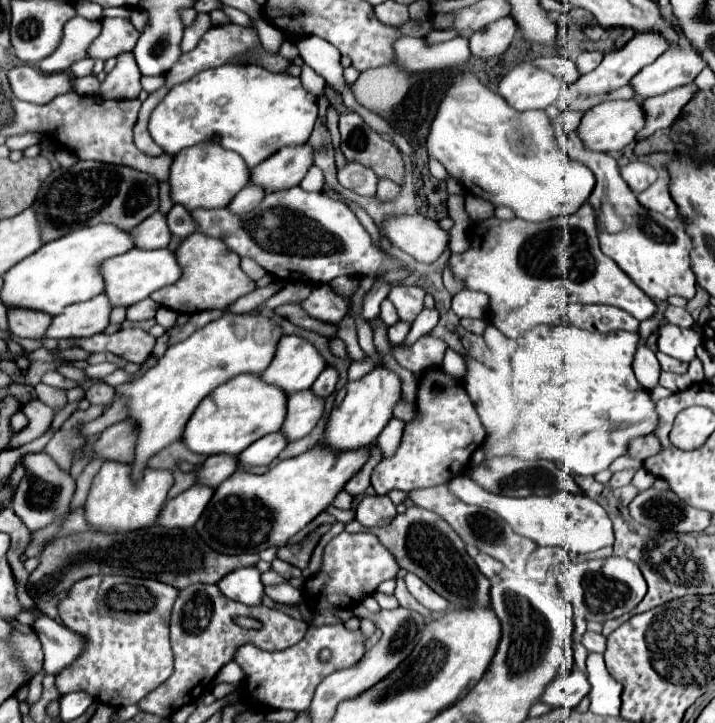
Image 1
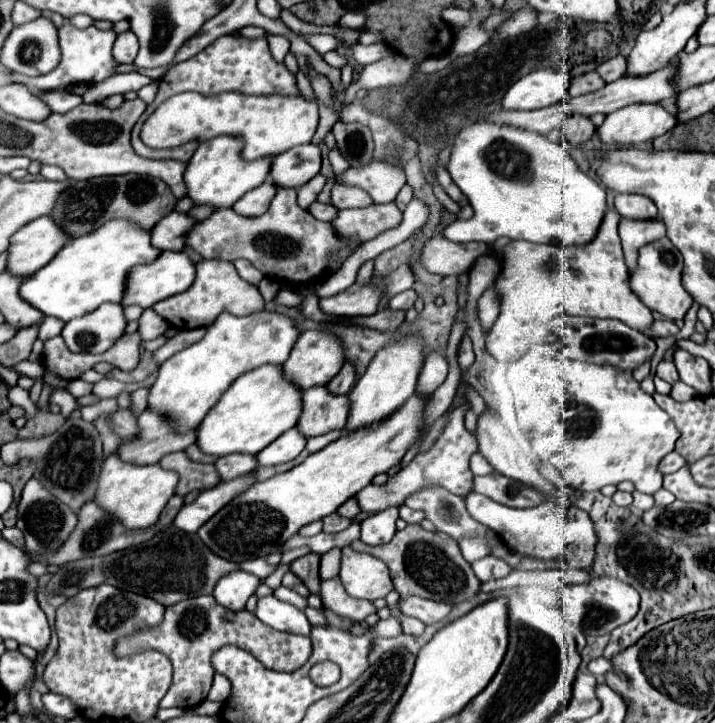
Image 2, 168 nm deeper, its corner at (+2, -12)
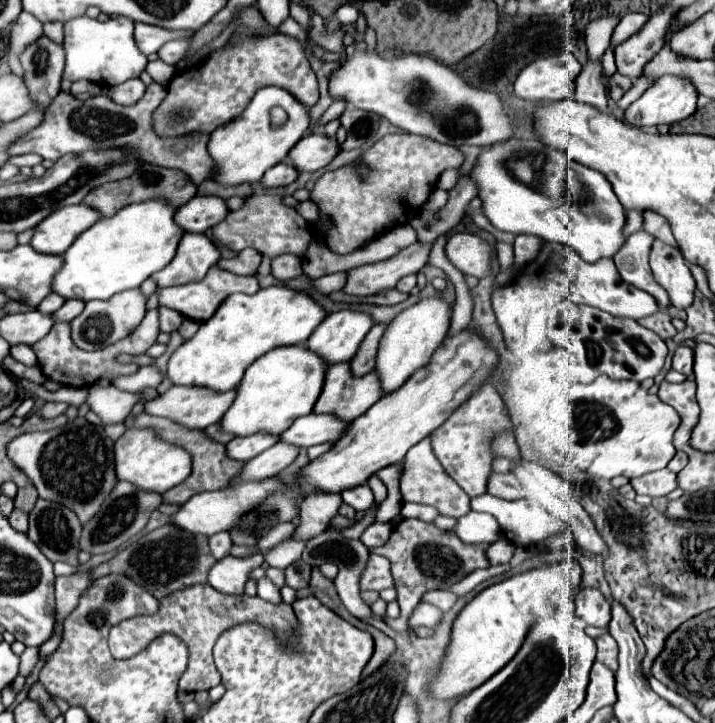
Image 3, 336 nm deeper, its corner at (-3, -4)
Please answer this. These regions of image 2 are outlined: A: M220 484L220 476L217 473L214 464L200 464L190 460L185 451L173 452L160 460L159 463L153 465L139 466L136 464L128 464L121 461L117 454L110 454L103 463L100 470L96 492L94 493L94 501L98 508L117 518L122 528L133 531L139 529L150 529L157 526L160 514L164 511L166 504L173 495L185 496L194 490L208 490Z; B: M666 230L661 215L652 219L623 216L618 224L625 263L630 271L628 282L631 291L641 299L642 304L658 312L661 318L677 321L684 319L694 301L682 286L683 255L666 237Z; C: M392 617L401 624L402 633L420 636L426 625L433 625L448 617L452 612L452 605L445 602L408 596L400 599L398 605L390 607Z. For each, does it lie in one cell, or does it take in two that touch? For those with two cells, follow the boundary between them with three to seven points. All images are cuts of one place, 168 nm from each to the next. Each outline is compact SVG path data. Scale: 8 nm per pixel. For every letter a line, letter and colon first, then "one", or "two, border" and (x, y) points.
A: two, border (158, 464), (177, 475), (178, 479), (174, 489), (176, 494)
B: two, border (665, 237), (645, 243), (637, 250), (632, 271)
C: two, border (398, 605), (404, 613), (416, 617), (425, 625)

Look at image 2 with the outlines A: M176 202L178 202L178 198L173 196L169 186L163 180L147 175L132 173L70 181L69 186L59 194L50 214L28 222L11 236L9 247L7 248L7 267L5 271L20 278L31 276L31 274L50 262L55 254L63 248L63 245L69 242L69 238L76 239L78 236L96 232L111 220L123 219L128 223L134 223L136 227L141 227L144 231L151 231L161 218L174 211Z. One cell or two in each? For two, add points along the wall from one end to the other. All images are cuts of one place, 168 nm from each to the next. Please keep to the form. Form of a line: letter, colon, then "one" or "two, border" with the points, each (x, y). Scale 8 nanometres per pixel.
A: two, border (48, 215), (57, 227), (68, 238)

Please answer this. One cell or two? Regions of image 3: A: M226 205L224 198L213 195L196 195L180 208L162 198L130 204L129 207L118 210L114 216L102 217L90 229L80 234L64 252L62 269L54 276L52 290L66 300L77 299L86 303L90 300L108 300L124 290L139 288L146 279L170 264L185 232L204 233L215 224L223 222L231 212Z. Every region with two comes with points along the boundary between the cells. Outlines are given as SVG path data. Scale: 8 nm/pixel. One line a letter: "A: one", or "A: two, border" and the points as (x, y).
A: two, border (178, 208), (174, 214), (174, 221), (185, 231)

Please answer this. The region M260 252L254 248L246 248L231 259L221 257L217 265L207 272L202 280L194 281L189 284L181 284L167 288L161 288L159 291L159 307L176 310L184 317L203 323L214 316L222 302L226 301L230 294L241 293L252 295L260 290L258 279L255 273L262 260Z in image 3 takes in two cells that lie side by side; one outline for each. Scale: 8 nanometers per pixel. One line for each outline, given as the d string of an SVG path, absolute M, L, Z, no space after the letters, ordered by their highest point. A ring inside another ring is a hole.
M246 248L231 259L221 257L216 267L231 272L232 274L255 275L258 271L258 266L260 266L262 256L263 255L257 252L257 250L254 250L254 248Z
M215 266L207 272L202 280L161 288L159 291L159 307L176 310L176 312L190 318L190 320L203 323L214 316L218 307L220 307L222 302L227 300L230 294L241 293L252 295L258 292L260 288L255 275L232 274Z

